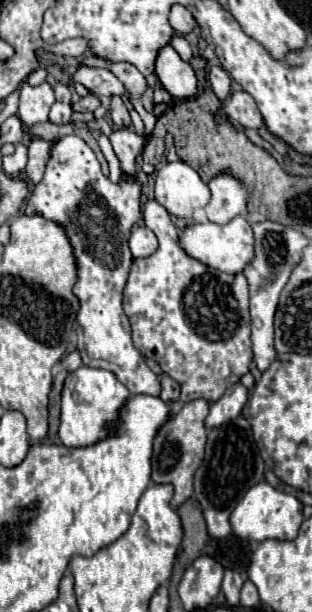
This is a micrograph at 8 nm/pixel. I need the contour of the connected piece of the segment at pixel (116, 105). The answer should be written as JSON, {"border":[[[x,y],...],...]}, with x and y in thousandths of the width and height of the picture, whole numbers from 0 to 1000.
{"border":[[[369,157],[362,163],[356,163],[356,193],[362,193],[362,199],[369,199],[369,206],[375,209],[401,209],[401,206],[413,206],[420,203],[420,193],[413,193],[413,180],[401,176],[401,170],[394,170],[394,163],[381,160],[381,157]]]}

